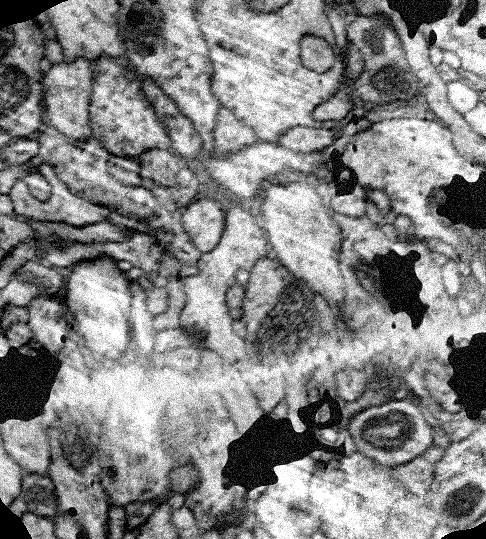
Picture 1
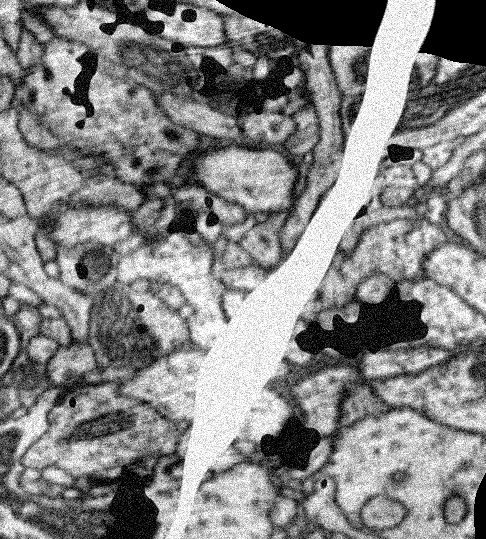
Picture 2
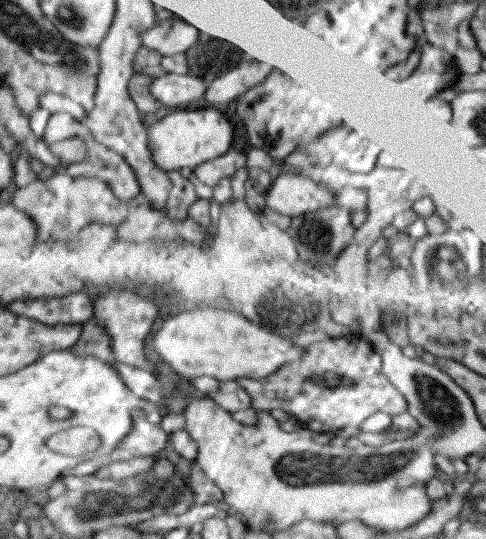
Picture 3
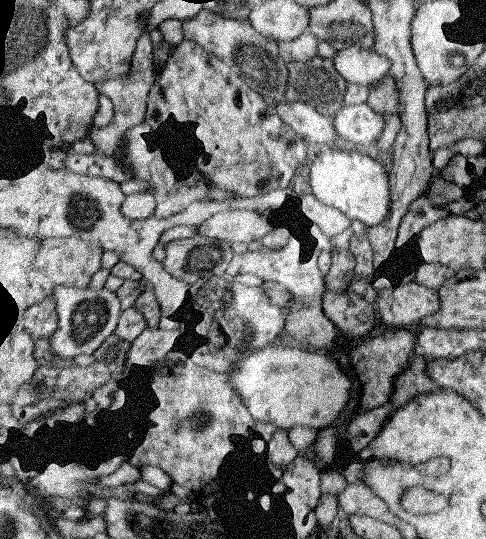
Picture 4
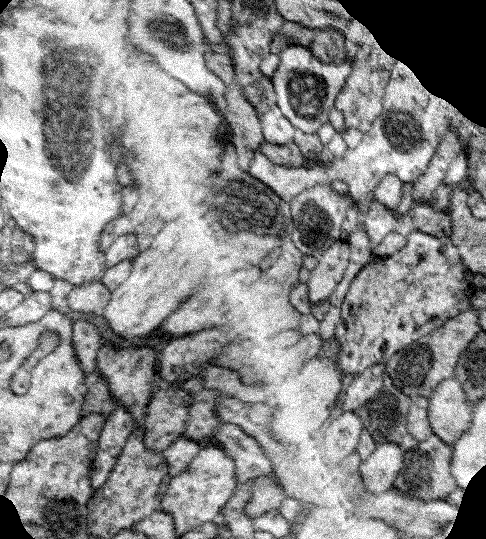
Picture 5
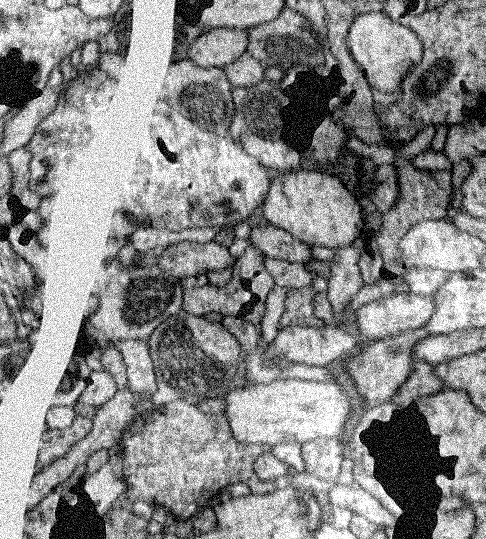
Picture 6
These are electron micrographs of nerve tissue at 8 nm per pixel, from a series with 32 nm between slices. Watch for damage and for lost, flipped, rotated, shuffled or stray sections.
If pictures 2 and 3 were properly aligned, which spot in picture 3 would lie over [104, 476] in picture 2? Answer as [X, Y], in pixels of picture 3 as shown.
[324, 427]

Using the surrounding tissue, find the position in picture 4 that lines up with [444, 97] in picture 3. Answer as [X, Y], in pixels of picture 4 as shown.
[130, 186]

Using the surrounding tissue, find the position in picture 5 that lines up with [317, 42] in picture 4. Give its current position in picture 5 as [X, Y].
[420, 436]

